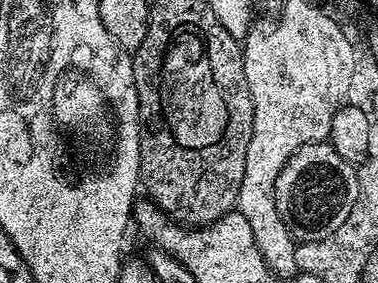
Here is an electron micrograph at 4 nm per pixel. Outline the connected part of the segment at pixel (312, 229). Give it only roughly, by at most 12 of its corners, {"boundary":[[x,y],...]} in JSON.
{"boundary":[[329,141],[304,144],[276,180],[299,243],[336,232],[358,171]]}

